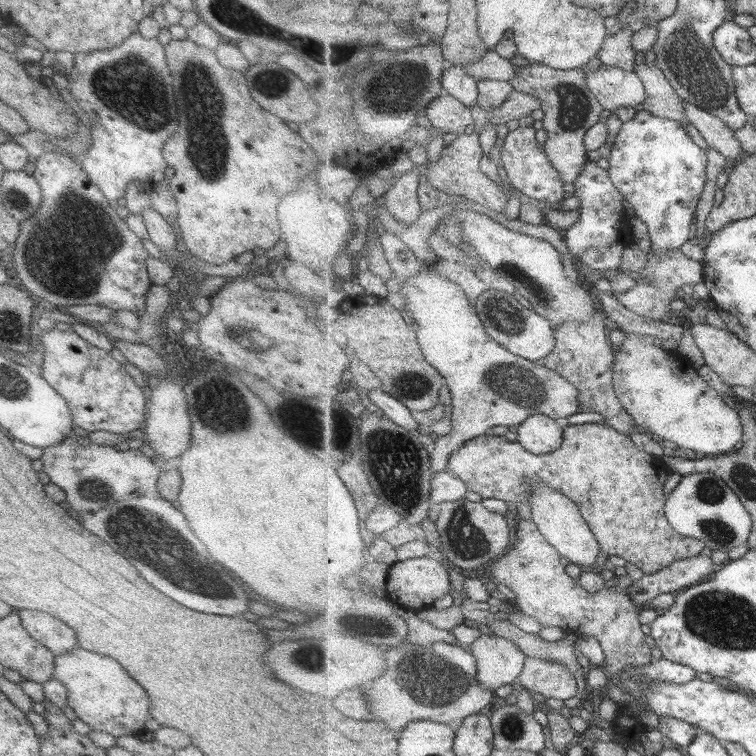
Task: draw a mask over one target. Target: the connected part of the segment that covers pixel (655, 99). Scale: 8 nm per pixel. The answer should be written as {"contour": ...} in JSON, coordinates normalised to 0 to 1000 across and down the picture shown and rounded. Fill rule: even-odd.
{"contour":[[[866,82],[847,83],[841,86],[840,94],[852,108],[854,116],[854,131],[851,143],[873,155],[893,157],[902,164],[914,159],[909,156],[903,131],[896,124],[889,111],[882,106],[881,98]]]}

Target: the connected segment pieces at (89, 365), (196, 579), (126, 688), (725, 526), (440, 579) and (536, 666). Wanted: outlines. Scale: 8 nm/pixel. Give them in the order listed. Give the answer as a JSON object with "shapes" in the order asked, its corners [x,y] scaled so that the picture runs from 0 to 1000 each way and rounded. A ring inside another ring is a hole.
{"shapes":[[[[66,435],[53,442],[57,459],[57,481],[49,489],[60,505],[87,532],[97,565],[104,563],[115,571],[142,570],[167,575],[190,561],[194,550],[194,530],[171,495],[152,476],[97,438]]],[[[97,574],[56,597],[56,623],[66,638],[86,651],[93,672],[103,680],[104,693],[142,717],[152,730],[173,738],[173,746],[202,778],[226,794],[271,812],[308,816],[311,810],[324,810],[324,796],[331,796],[327,779],[321,779],[313,762],[306,762],[306,757],[295,759],[295,754],[279,743],[271,722],[250,704],[242,680],[229,672],[229,665],[213,659],[206,647],[212,622],[205,607],[189,603],[184,594],[157,597]],[[239,706],[250,706],[250,720],[237,712]]],[[[97,857],[94,862],[70,870],[67,897],[86,906],[87,931],[99,942],[101,950],[116,959],[118,966],[142,968],[149,975],[179,972],[197,952],[197,923],[192,911],[144,868]]],[[[940,624],[903,631],[884,655],[880,675],[882,688],[898,706],[911,714],[929,714],[940,728],[964,730],[989,717],[996,701],[993,679],[985,675],[978,656]]],[[[567,737],[528,742],[516,750],[511,790],[537,807],[548,810],[573,804],[575,795],[597,783],[597,762],[591,745]]],[[[698,869],[685,897],[687,905],[721,923],[753,926],[766,918],[763,899],[755,885],[739,874]]]]}

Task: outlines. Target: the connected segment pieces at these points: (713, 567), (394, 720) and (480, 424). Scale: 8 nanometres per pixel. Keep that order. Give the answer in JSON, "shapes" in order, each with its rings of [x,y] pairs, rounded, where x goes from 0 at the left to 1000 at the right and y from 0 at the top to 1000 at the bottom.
{"shapes":[[[[925,734],[896,742],[864,759],[851,762],[835,774],[829,784],[849,804],[866,788],[897,784],[914,774],[935,770],[952,749],[939,735]]],[[[536,847],[530,853],[513,857],[509,868],[512,869],[512,889],[499,899],[493,910],[485,913],[485,923],[491,931],[491,939],[496,942],[499,950],[512,955],[522,966],[533,966],[536,960],[546,954],[570,951],[581,956],[591,956],[602,966],[612,960],[612,954],[624,944],[631,944],[652,929],[655,917],[647,911],[639,911],[634,898],[631,898],[632,884],[630,870],[626,864],[618,862],[608,856],[608,852],[578,849],[571,853],[537,854]]],[[[558,348],[560,353],[549,366],[530,370],[534,378],[528,386],[538,397],[540,419],[553,431],[553,452],[562,475],[590,500],[590,509],[597,517],[599,569],[593,577],[575,578],[574,593],[569,599],[571,627],[589,623],[597,601],[612,593],[618,583],[639,577],[644,566],[684,566],[700,552],[713,546],[745,558],[750,550],[771,544],[766,516],[754,503],[747,503],[739,493],[721,487],[714,479],[704,479],[677,468],[656,452],[644,440],[640,426],[632,418],[627,402],[618,397],[615,386],[602,373],[586,368],[573,348]]]]}

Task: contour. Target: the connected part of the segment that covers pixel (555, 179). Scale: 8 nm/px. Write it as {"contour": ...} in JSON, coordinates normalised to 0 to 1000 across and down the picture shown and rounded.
{"contour":[[[687,168],[675,175],[667,187],[663,198],[663,210],[668,228],[671,228],[676,245],[702,263],[720,266],[721,269],[735,272],[747,259],[747,239],[739,229],[739,224],[731,220],[729,209],[724,205],[720,190],[713,190],[708,183],[708,169]]]}

